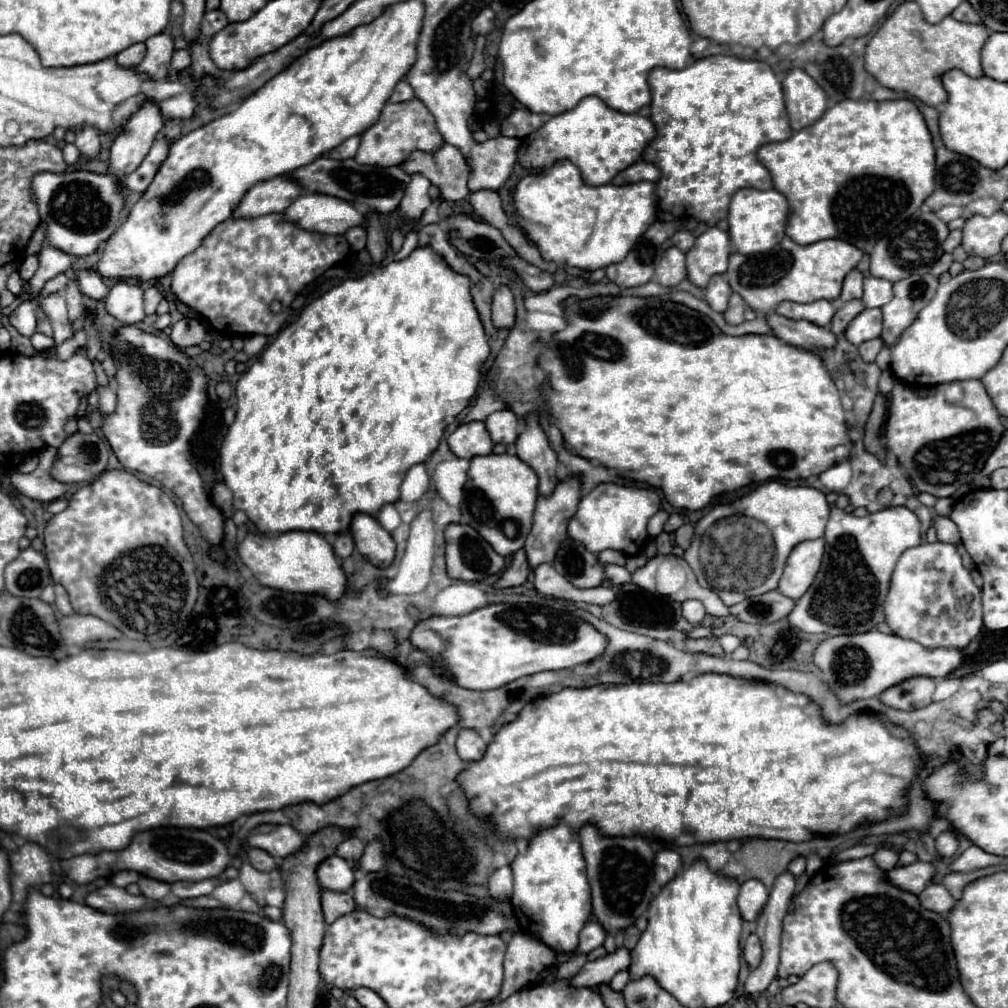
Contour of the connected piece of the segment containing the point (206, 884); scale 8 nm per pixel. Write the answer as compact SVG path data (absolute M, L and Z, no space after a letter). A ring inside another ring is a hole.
M221 876L207 878L203 882L179 882L179 884L171 884L171 892L173 896L179 896L179 898L197 898L197 896L211 894L221 882L223 882Z

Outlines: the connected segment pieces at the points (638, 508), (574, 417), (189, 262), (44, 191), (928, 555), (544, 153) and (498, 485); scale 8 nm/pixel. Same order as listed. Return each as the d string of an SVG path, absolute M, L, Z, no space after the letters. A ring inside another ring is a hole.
M597 484L589 494L585 494L579 502L575 516L569 522L569 536L583 542L587 550L619 550L627 556L635 556L643 552L647 544L647 522L661 508L659 494L653 488L637 488L637 486L619 486L619 484Z
M597 296L589 300L569 298L565 302L565 310L569 316L569 324L565 330L557 332L551 342L547 344L543 356L539 358L541 368L549 376L549 406L551 414L557 420L557 428L561 430L565 442L583 458L599 462L607 468L617 470L621 476L645 482L663 490L665 498L671 506L679 510L703 510L709 506L713 498L735 492L743 486L753 482L767 482L767 480L801 480L809 476L819 476L827 468L847 460L853 450L853 440L849 438L849 428L845 422L845 410L841 406L839 390L823 366L823 360L813 352L795 348L785 344L773 334L745 334L745 336L727 336L713 322L677 302L661 300L661 298L613 298L613 296ZM619 390L631 390L631 394L623 394L619 398Z
M267 214L253 220L243 218L229 218L215 226L211 234L201 242L197 250L187 254L173 270L171 290L173 294L187 304L189 308L197 310L201 316L205 316L211 326L219 334L231 334L231 336L243 336L243 334L265 334L273 336L277 334L283 324L291 316L291 302L295 296L313 280L323 276L333 264L343 260L349 252L349 244L345 236L321 236L315 232L301 230L289 222L283 220L281 214ZM279 300L283 304L281 312L271 312L271 302Z
M39 172L31 180L31 198L39 208L41 222L45 224L45 244L73 256L93 254L101 242L107 242L111 238L121 220L121 210L127 204L127 194L129 190L113 172Z
M923 542L915 548L909 548L901 554L893 578L891 588L885 600L885 620L895 630L897 636L915 640L927 648L965 648L983 628L981 620L981 590L973 584L971 572L961 564L961 556L953 544L945 542Z
M587 96L573 110L553 116L539 130L521 138L521 146L517 150L517 160L525 170L543 170L543 168L551 168L557 160L571 160L581 170L583 180L591 186L597 186L597 184L609 184L617 172L639 162L639 158L641 158L645 146L651 142L651 138L655 138L655 124L649 118L645 118L641 114L617 112L617 110L609 108L597 96Z
M487 454L471 458L467 472L465 498L461 504L465 524L473 526L501 556L511 556L523 548L533 524L533 510L537 500L535 470L513 454Z

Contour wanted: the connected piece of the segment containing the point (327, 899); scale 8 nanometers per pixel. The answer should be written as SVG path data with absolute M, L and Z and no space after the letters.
M323 890L321 892L321 908L323 908L323 916L327 924L333 924L339 916L353 912L355 900L351 896L351 892L331 892L331 890Z

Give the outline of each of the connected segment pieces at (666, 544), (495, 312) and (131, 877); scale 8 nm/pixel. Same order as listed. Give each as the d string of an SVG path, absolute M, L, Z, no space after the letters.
M661 532L657 538L655 538L655 544L657 544L657 552L659 554L671 554L671 536L667 532Z
M499 286L493 294L491 320L493 320L493 326L501 330L511 330L515 324L515 300L507 286Z
M117 872L117 874L111 878L111 884L125 888L127 884L133 884L133 882L137 882L137 880L139 880L139 874L137 874L137 872Z

